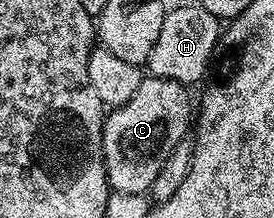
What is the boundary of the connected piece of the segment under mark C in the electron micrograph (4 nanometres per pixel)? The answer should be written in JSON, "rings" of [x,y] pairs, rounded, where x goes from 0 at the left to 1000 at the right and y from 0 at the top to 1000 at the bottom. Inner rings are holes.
{"rings":[[[529,353],[478,463],[387,523],[369,693],[383,706],[383,789],[416,881],[493,894],[540,881],[566,812],[580,812],[580,775],[595,775],[595,739],[693,615],[712,491],[690,477],[675,417],[686,413],[672,381]]]}

